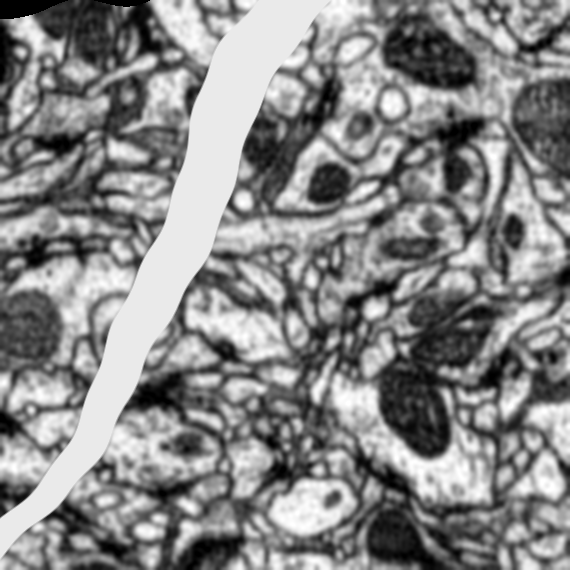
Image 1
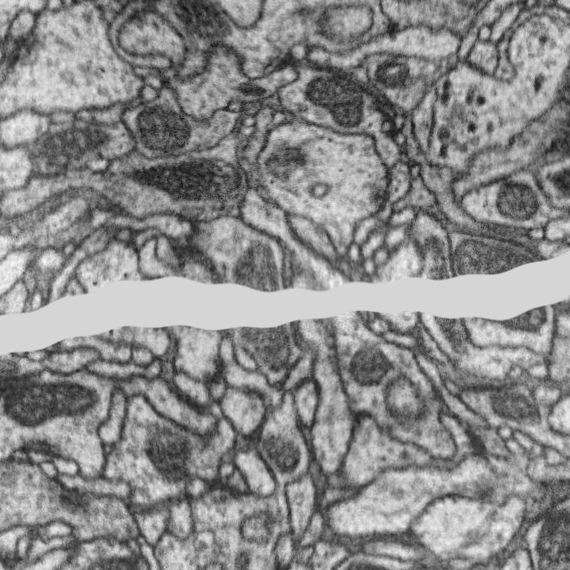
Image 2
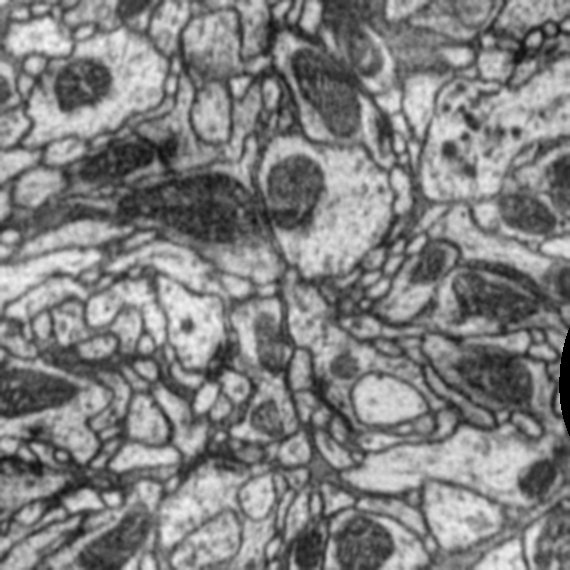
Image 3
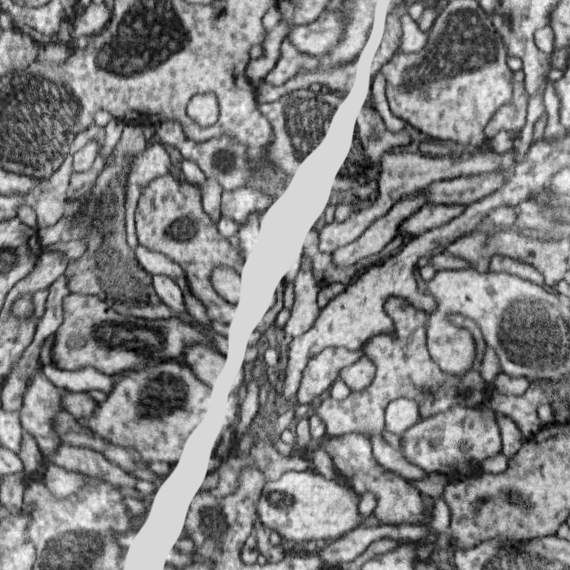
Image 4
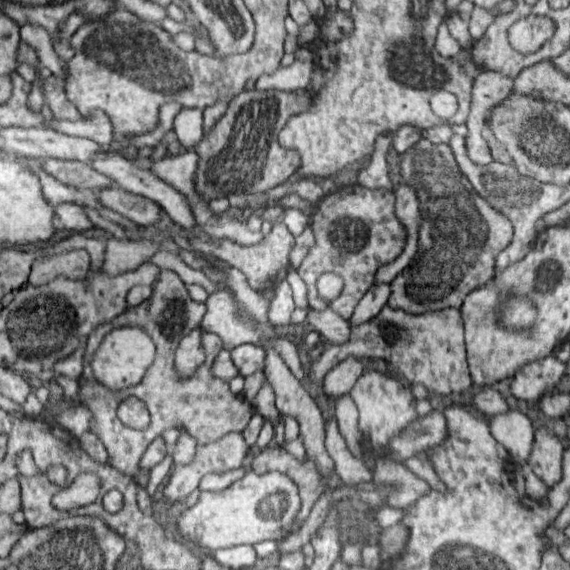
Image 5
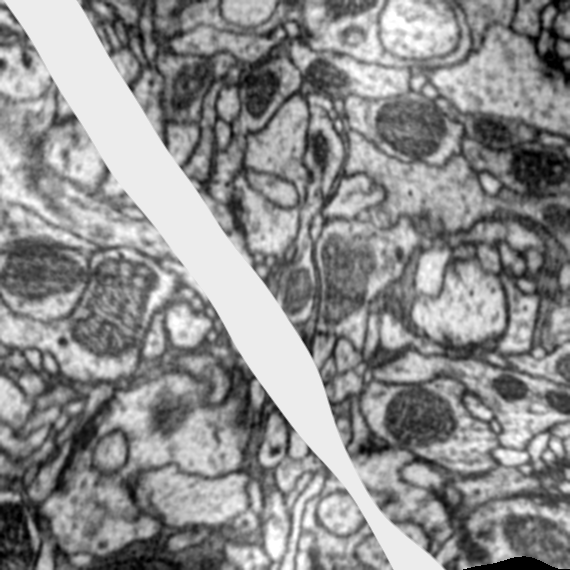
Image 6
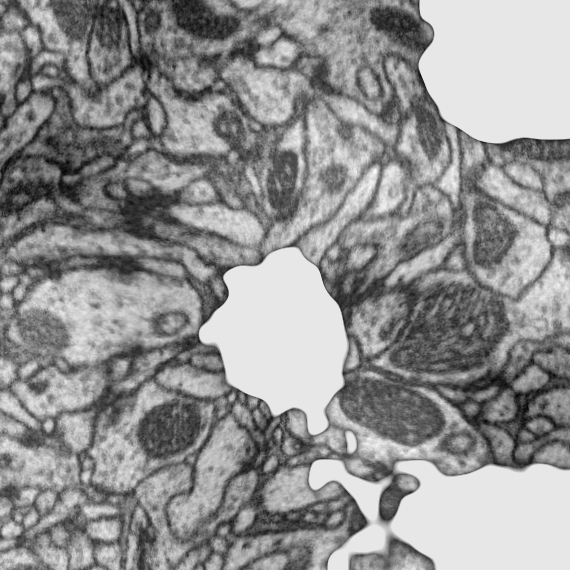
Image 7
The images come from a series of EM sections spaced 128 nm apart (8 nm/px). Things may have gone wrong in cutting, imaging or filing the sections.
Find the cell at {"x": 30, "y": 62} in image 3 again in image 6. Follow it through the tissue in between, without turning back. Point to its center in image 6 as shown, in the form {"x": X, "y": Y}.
{"x": 563, "y": 49}

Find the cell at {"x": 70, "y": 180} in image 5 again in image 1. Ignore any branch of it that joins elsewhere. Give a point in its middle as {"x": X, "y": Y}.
{"x": 133, "y": 182}

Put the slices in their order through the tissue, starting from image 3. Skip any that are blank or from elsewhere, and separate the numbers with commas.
3, 2, 6, 7, 1, 4, 5

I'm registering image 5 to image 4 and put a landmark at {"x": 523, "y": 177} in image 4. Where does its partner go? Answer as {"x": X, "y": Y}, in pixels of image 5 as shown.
{"x": 52, "y": 176}

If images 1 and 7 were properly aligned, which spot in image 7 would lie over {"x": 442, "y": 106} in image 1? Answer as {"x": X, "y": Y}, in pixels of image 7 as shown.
{"x": 414, "y": 81}

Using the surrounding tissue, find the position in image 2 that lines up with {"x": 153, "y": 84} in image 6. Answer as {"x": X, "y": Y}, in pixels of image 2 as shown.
{"x": 450, "y": 88}

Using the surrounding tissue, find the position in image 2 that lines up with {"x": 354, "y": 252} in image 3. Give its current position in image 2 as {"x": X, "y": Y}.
{"x": 353, "y": 215}

